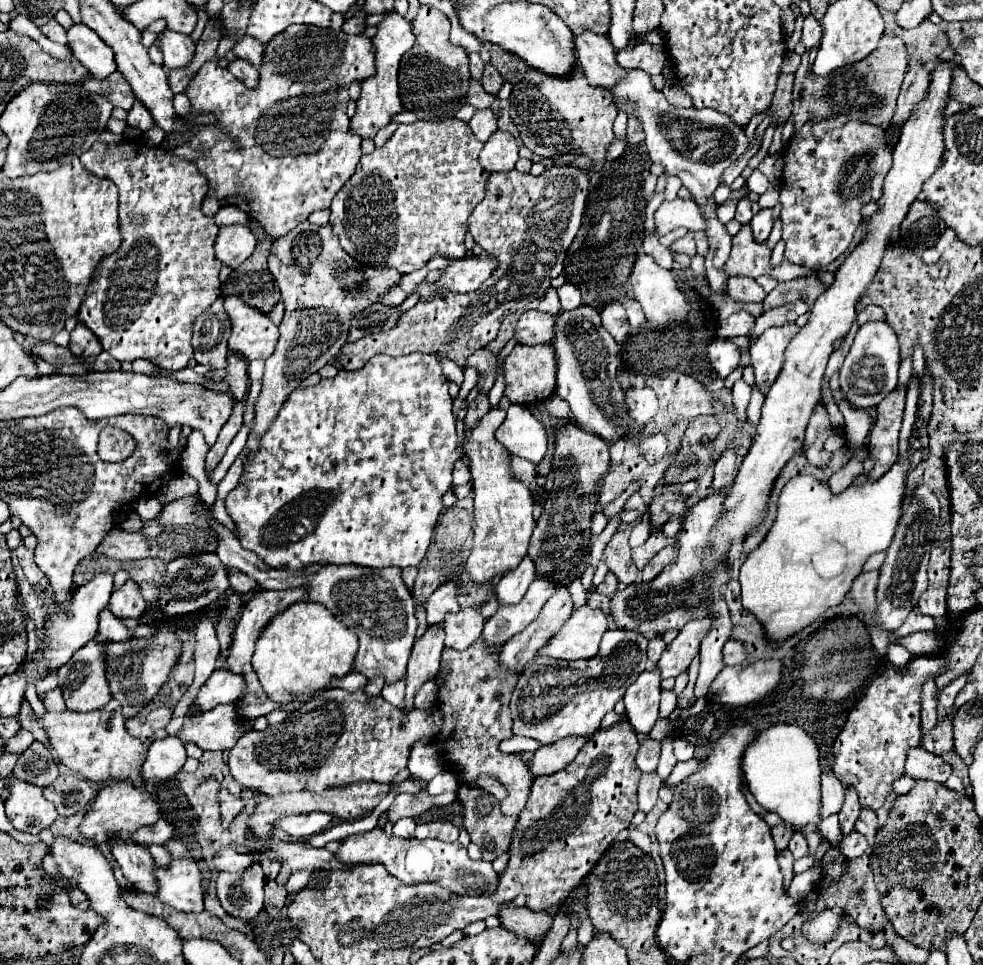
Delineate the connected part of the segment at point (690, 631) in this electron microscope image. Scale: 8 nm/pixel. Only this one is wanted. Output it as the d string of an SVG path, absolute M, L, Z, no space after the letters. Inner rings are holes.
M707 615L703 619L693 619L689 621L679 635L669 643L657 663L657 669L661 673L661 679L667 677L677 677L681 671L689 667L693 657L699 655L699 645L703 637L709 633L713 625L713 615Z

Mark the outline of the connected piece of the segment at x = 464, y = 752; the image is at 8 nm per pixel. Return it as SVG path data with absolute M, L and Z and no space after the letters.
M479 637L465 651L445 647L441 655L441 671L435 677L439 687L435 707L443 713L443 725L433 737L433 743L439 747L439 753L449 769L461 775L469 785L483 773L497 779L507 789L507 797L501 801L501 811L505 815L521 813L533 783L533 773L521 753L499 751L501 739L513 737L509 701L519 677L521 673L507 673L501 667L499 651L485 645L483 637Z

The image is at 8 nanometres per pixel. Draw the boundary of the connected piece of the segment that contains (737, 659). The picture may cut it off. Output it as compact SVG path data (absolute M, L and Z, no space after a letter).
M729 639L723 647L723 659L725 659L725 665L737 665L737 663L743 663L747 659L747 647L743 641L737 641L737 639Z

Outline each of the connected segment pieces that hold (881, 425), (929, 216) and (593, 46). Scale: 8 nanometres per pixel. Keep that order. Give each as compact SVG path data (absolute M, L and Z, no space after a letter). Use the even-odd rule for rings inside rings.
M895 389L893 393L889 393L889 397L885 397L885 401L881 401L881 405L877 405L877 421L869 431L869 457L873 459L873 469L867 473L869 481L877 481L879 477L883 477L883 473L887 473L893 463L897 461L897 441L899 441L899 429L901 429L901 421L903 421L903 409L905 409L905 389Z
M913 201L899 227L897 245L919 255L921 251L933 247L943 231L945 223L941 221L941 217L937 217L937 211L925 201Z
M583 31L581 35L575 35L575 49L577 59L583 67L585 77L593 85L611 87L617 83L617 77L621 75L621 67L615 61L615 49L607 35L597 35L593 31Z

